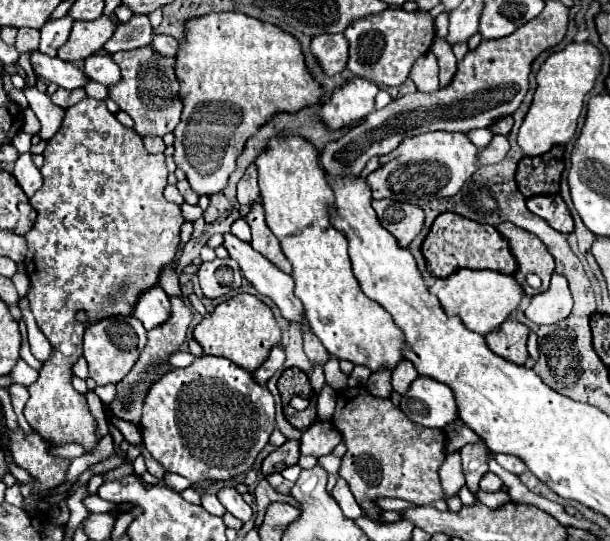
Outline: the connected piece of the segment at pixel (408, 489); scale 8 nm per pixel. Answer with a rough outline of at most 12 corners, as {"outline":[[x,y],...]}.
{"outline":[[366,387],[336,395],[338,475],[378,497],[444,497],[446,435]]}

